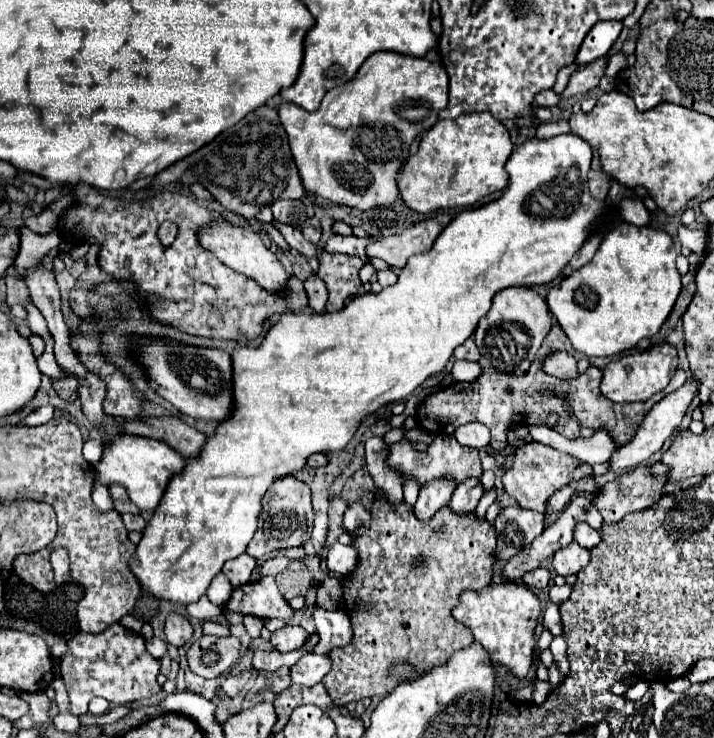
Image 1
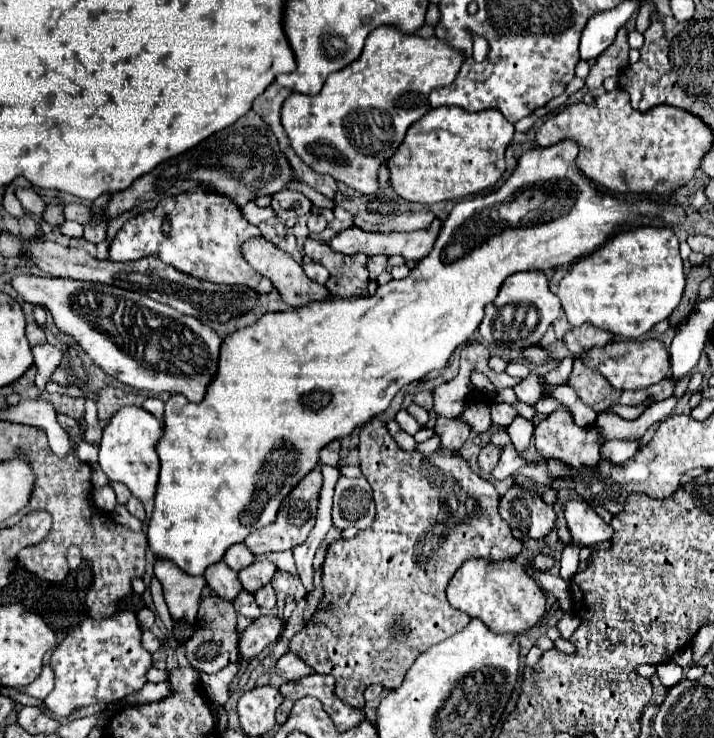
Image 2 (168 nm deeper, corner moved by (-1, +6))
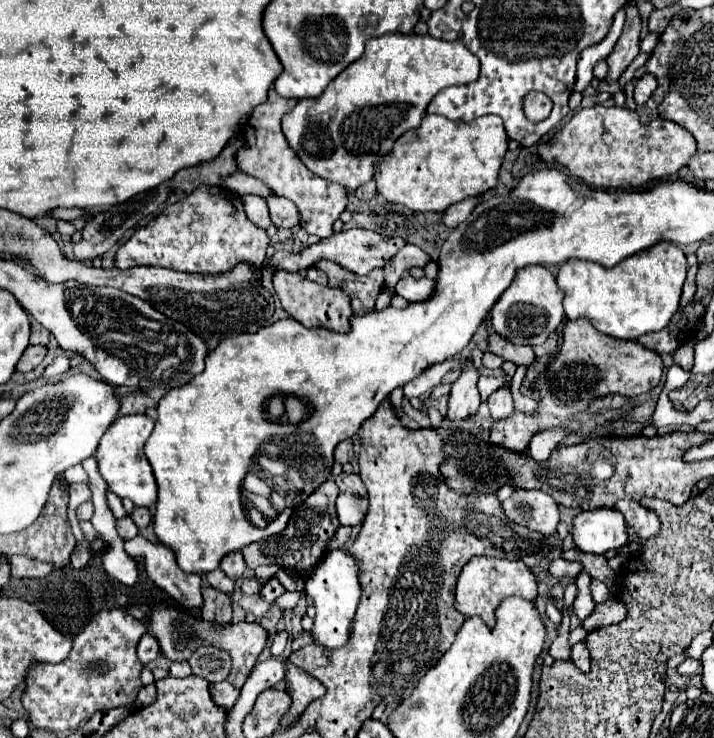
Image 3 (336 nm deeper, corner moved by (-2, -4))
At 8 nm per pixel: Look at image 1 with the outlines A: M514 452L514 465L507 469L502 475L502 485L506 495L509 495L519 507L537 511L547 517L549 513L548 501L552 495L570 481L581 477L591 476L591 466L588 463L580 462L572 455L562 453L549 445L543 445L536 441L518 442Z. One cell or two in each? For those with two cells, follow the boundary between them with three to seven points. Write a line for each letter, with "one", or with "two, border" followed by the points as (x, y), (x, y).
A: one

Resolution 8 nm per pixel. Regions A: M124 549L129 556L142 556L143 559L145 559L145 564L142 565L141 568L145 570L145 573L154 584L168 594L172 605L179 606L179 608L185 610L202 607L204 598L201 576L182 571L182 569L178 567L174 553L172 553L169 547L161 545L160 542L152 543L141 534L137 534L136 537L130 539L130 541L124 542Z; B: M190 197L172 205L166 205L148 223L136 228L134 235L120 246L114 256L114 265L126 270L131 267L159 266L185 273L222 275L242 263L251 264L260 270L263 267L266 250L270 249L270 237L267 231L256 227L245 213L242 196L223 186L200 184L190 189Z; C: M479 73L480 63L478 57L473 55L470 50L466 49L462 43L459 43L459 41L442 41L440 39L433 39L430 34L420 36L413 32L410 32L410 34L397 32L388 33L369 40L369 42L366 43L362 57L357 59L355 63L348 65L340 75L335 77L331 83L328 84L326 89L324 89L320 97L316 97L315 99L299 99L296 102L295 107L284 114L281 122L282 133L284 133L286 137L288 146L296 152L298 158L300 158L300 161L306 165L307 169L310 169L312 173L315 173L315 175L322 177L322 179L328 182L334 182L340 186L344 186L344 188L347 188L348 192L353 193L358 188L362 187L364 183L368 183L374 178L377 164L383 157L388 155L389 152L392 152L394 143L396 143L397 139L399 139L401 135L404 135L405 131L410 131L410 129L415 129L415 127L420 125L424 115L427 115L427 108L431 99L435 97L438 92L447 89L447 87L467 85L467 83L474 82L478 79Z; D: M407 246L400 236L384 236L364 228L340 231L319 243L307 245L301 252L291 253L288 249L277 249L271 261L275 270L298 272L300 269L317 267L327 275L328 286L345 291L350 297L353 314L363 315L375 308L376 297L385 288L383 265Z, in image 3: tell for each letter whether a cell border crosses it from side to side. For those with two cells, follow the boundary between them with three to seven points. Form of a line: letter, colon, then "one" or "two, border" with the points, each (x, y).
A: one
B: one
C: one
D: two, border (315, 265), (321, 259), (328, 259), (361, 275), (368, 273), (374, 268), (382, 268)

